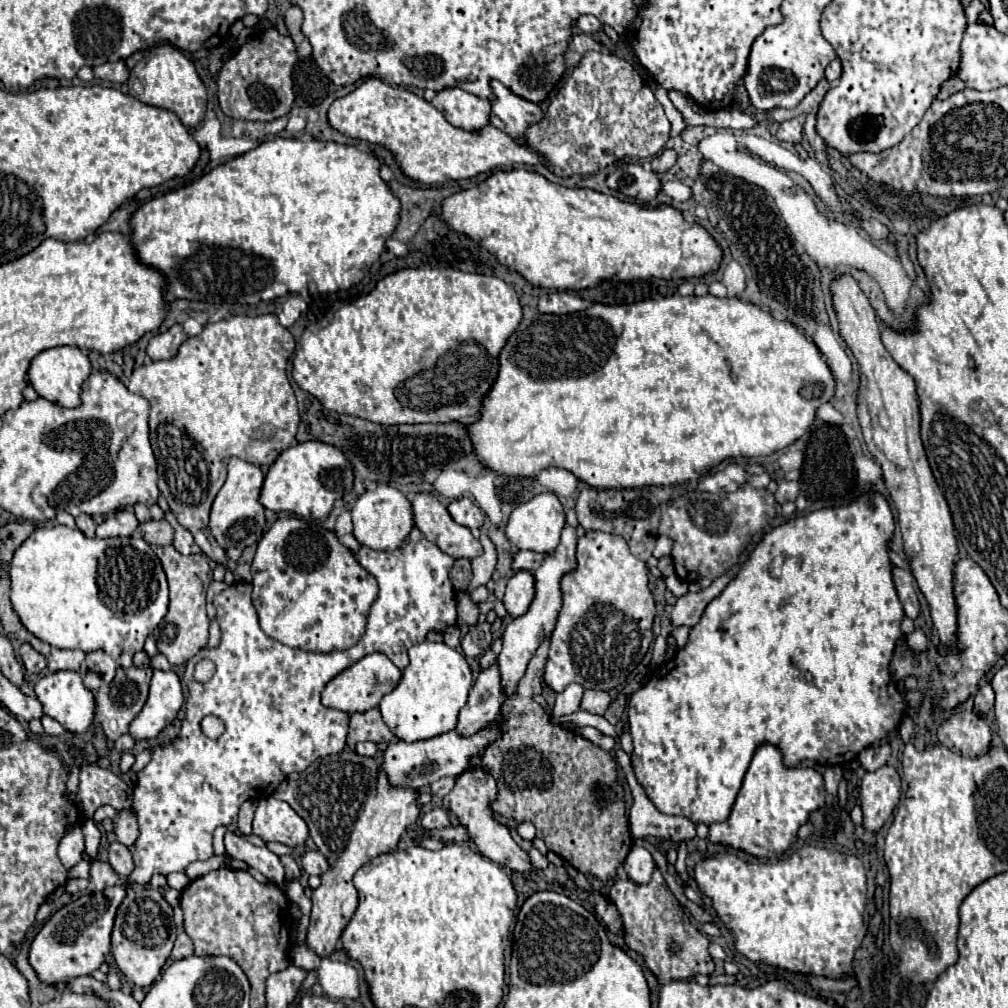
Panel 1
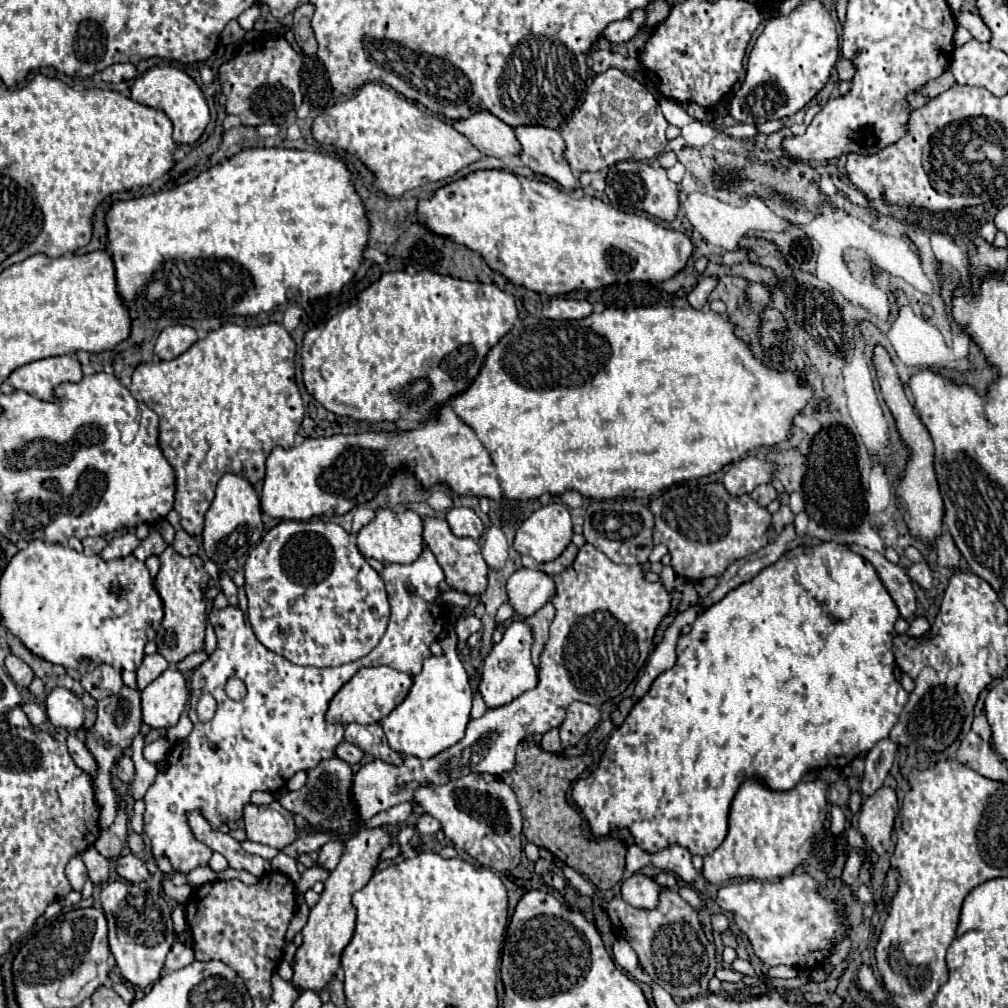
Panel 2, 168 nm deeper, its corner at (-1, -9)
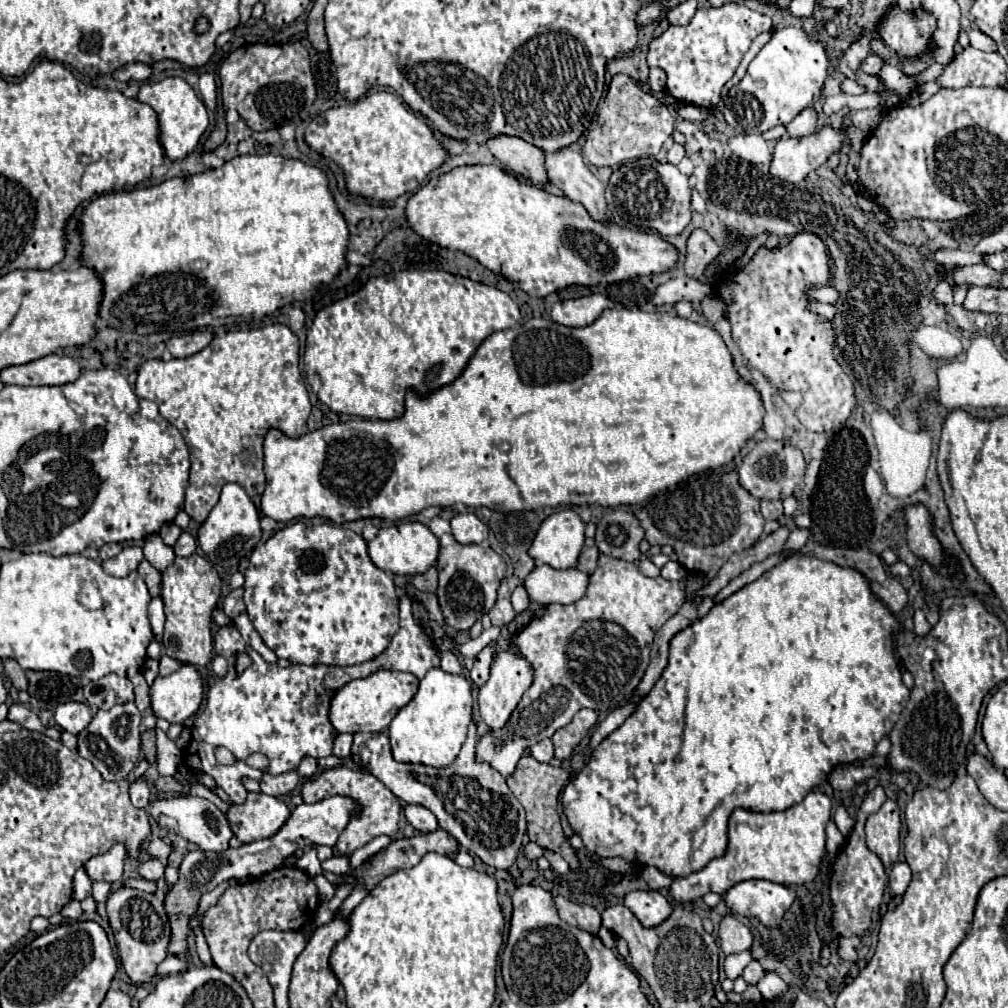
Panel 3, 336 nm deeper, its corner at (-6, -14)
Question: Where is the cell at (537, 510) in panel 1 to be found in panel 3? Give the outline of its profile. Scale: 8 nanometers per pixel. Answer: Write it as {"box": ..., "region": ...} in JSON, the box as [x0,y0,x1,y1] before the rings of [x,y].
{"box":[528,510,584,570],"region":[[[574,510],[548,516],[528,548],[528,554],[556,570],[572,568],[584,546],[584,522]]]}

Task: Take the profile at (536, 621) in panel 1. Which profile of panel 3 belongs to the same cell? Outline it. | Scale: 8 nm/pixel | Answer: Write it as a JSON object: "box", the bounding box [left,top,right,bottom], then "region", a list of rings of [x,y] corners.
{"box":[478,640,534,730],"region":[[[512,640],[506,650],[500,650],[496,654],[494,664],[490,668],[490,678],[480,688],[480,694],[478,694],[480,716],[488,724],[488,728],[494,728],[496,730],[496,728],[502,728],[508,722],[512,710],[516,708],[516,704],[520,702],[522,694],[530,688],[532,682],[534,682],[534,668],[526,660],[526,656],[522,656],[522,652],[518,652],[518,648],[516,648],[516,644]]]}

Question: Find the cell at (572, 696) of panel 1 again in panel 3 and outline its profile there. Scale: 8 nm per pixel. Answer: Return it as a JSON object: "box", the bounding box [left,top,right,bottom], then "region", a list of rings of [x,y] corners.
{"box":[530,738,554,762],"region":[[[544,738],[540,740],[538,744],[534,744],[530,748],[530,754],[538,760],[538,762],[550,762],[554,758],[554,744],[550,738]]]}

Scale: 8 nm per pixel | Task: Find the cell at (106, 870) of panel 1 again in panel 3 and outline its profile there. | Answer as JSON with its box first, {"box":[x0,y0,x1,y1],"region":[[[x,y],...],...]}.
{"box":[108,886,170,984],"region":[[[122,886],[110,894],[108,902],[108,920],[114,930],[120,962],[134,984],[150,982],[156,976],[158,964],[168,956],[170,944],[170,922],[166,916],[164,902],[156,898],[156,894],[148,894],[136,888]]]}

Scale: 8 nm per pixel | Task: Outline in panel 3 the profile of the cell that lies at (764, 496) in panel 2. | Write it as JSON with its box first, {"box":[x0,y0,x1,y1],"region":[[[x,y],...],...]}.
{"box":[760,500,782,520],"region":[[[760,500],[760,508],[762,508],[762,516],[780,520],[782,518],[782,502],[780,500]]]}

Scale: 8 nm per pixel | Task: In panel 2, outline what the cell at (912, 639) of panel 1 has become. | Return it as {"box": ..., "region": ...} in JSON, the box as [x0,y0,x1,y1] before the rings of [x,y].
{"box":[909,617,929,637],"region":[[[915,617],[913,621],[911,621],[911,625],[909,625],[909,635],[911,637],[921,637],[923,633],[927,633],[929,631],[929,621],[925,619],[925,617]]]}

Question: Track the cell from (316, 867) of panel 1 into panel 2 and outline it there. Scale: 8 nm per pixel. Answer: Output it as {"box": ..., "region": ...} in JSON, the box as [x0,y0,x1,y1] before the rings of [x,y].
{"box":[317,841,345,871],"region":[[[329,841],[327,845],[321,847],[321,851],[319,851],[319,859],[317,859],[317,865],[323,867],[323,869],[333,871],[333,867],[337,867],[337,863],[339,863],[339,859],[341,859],[341,855],[343,855],[343,849],[345,849],[343,843]]]}

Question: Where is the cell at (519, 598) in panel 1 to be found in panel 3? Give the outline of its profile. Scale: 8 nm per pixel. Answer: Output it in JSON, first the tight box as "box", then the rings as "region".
{"box":[524,564,588,604],"region":[[[546,564],[536,566],[524,580],[528,598],[536,604],[572,604],[586,592],[588,574],[570,570],[554,570]]]}

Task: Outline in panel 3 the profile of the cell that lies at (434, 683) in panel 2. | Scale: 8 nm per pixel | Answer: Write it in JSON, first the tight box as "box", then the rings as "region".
{"box":[388,668,472,768],"region":[[[430,668],[426,676],[420,680],[416,696],[396,714],[392,720],[388,734],[390,734],[390,744],[392,744],[392,754],[394,760],[398,762],[414,762],[414,764],[426,764],[434,768],[448,766],[456,760],[468,732],[468,724],[472,722],[472,686],[462,674],[448,674],[442,668]]]}

